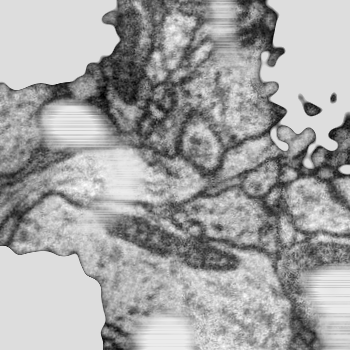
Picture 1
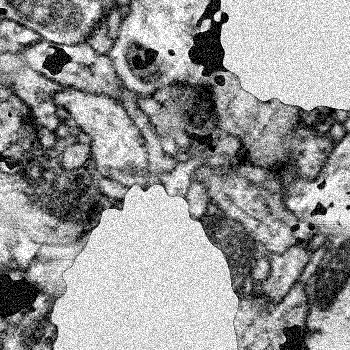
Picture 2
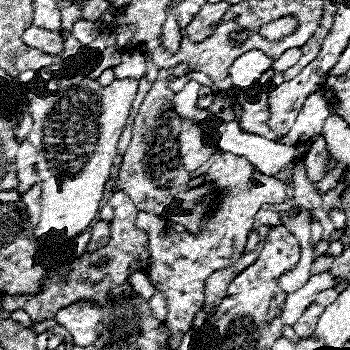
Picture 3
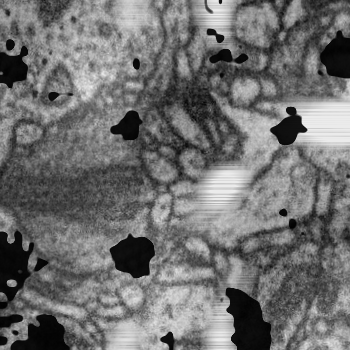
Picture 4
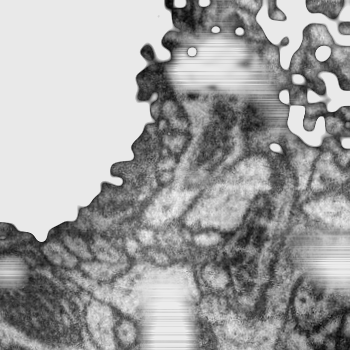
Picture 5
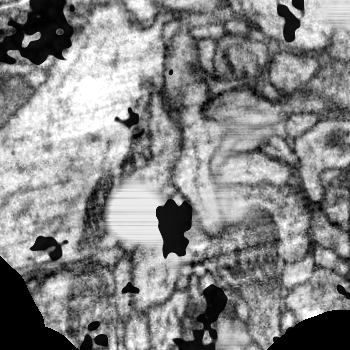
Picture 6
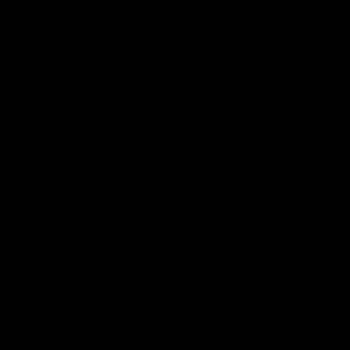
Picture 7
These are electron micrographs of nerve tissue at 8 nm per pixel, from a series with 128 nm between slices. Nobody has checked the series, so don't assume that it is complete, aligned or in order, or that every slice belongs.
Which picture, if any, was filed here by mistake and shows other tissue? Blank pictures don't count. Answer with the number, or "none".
3

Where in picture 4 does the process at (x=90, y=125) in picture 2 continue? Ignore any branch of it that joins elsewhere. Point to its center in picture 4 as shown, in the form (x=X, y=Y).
(x=284, y=196)

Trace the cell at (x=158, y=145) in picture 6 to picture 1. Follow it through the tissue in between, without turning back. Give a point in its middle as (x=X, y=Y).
(x=232, y=215)

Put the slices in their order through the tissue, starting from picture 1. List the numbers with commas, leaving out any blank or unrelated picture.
1, 6, 2, 5, 4

